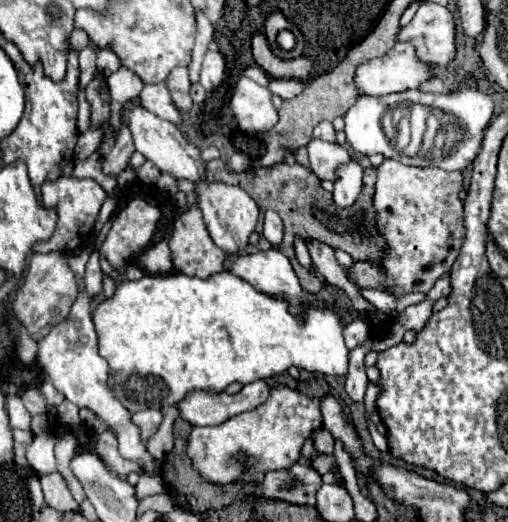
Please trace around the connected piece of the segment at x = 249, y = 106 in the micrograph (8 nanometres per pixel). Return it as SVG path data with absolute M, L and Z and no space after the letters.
M246 76L238 78L230 98L230 108L236 116L240 130L244 132L264 132L272 128L278 120L268 88L252 82Z

